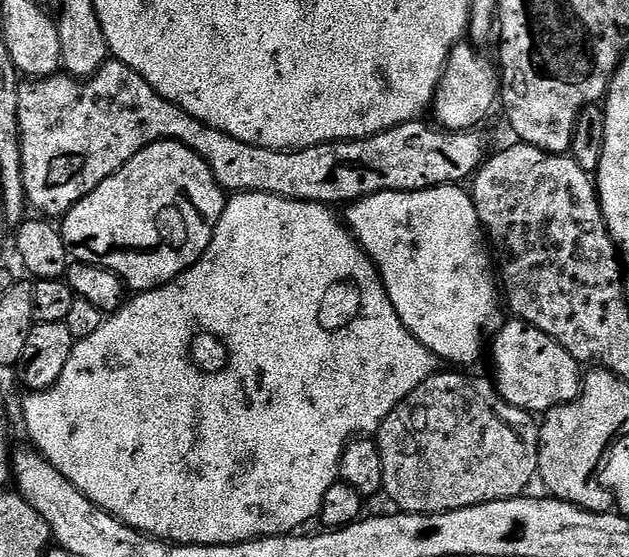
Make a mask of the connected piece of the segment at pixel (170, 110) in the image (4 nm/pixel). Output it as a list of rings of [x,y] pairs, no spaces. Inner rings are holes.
[[[115,60],[105,62],[104,67],[92,78],[81,80],[73,78],[71,74],[61,72],[52,75],[50,78],[21,81],[20,91],[18,92],[18,124],[20,125],[20,147],[22,148],[22,184],[24,185],[24,196],[27,205],[31,207],[31,209],[33,206],[34,209],[41,210],[41,212],[44,213],[41,215],[47,216],[52,220],[63,219],[68,210],[74,204],[78,204],[78,200],[82,200],[90,192],[94,192],[94,188],[98,188],[98,184],[102,184],[102,180],[106,180],[111,174],[121,170],[133,156],[138,152],[142,152],[142,148],[146,148],[155,142],[181,142],[182,144],[186,144],[186,148],[198,152],[198,156],[202,156],[202,160],[206,160],[206,164],[210,164],[210,172],[214,176],[214,180],[218,180],[218,184],[225,192],[273,194],[279,198],[289,198],[290,200],[298,200],[299,202],[321,202],[323,206],[329,208],[335,207],[335,202],[351,204],[371,194],[386,192],[387,190],[429,190],[435,186],[464,184],[479,171],[480,167],[483,166],[486,161],[484,142],[479,138],[479,133],[471,130],[458,130],[453,132],[443,128],[437,128],[435,125],[432,125],[433,127],[427,126],[424,120],[403,122],[400,126],[395,126],[394,128],[381,132],[381,134],[372,135],[369,138],[351,139],[346,142],[323,142],[317,146],[302,148],[301,150],[258,148],[254,144],[246,144],[242,140],[234,140],[234,136],[230,136],[226,132],[218,132],[218,128],[210,128],[206,124],[202,124],[202,120],[198,120],[194,116],[190,116],[182,108],[170,104],[170,100],[163,98],[145,78],[138,76],[138,72],[134,72],[124,62],[117,62]]]

